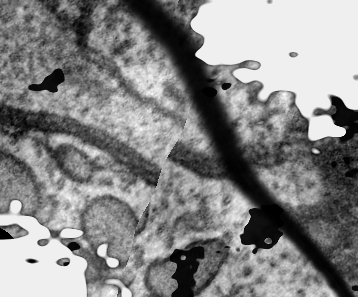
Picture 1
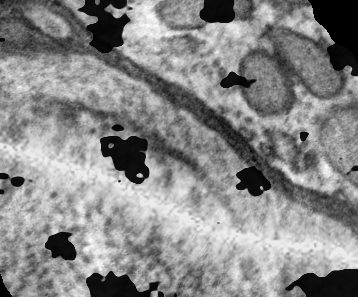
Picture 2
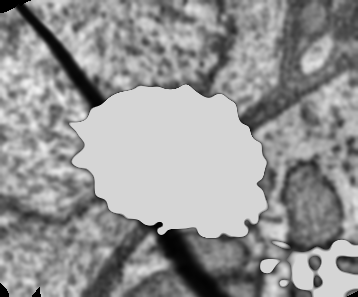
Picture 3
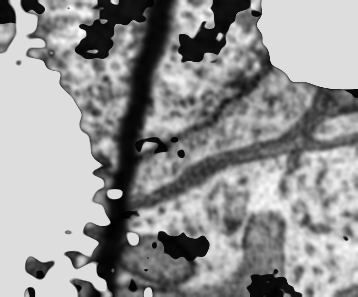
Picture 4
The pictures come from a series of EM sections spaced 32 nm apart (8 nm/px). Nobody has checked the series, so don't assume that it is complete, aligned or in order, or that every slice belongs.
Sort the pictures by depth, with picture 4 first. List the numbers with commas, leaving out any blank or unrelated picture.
4, 2, 3, 1

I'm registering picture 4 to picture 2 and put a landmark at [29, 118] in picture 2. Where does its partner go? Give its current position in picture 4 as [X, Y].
[254, 46]

